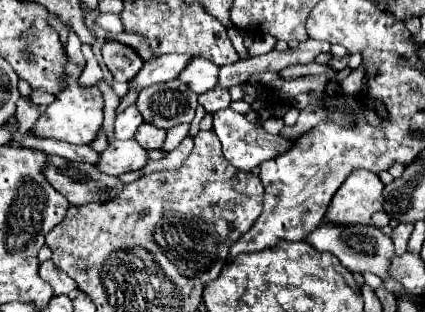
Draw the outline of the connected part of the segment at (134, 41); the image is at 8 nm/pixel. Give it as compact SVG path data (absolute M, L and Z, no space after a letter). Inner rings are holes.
M120 32L120 34L106 34L104 40L116 40L116 42L122 42L130 48L134 48L138 52L138 56L142 56L144 62L148 62L150 58L156 58L156 54L150 50L148 42L140 36L140 34L130 34L130 32Z

